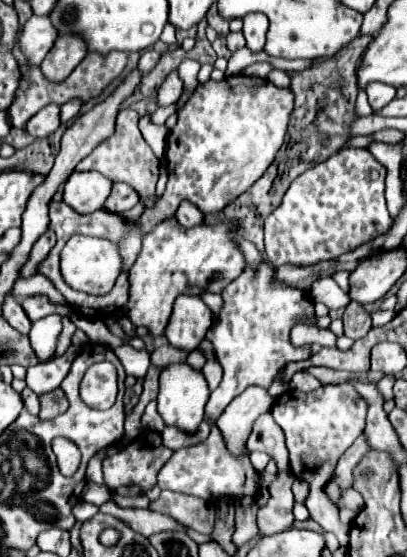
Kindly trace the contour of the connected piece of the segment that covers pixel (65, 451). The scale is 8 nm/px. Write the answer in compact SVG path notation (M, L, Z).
M56 437L53 440L53 452L57 456L57 464L63 476L73 476L77 471L81 453L71 440L64 437Z

